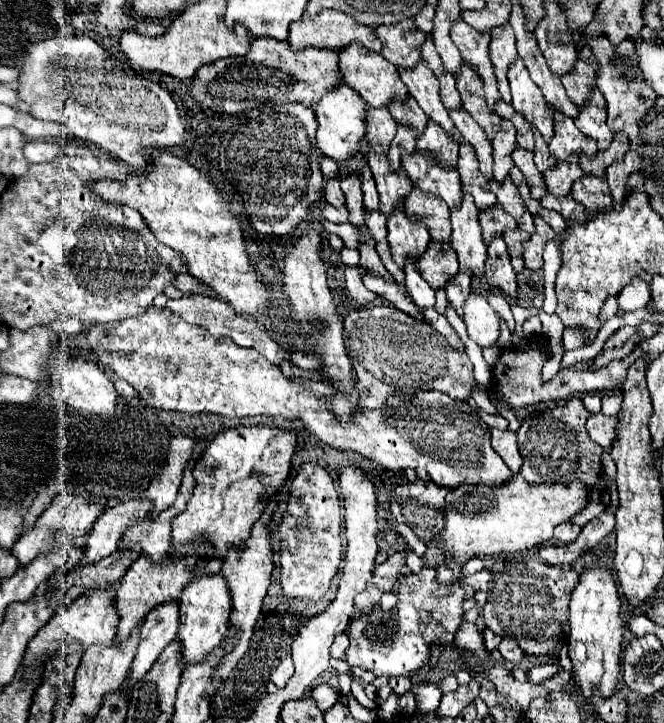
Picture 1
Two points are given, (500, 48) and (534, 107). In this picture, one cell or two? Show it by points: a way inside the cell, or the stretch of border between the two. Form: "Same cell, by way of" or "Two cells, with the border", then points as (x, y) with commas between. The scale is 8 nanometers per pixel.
Two cells, with the border (511, 104), (511, 89), (509, 86), (507, 74), (509, 68), (516, 62), (516, 59), (518, 58)

